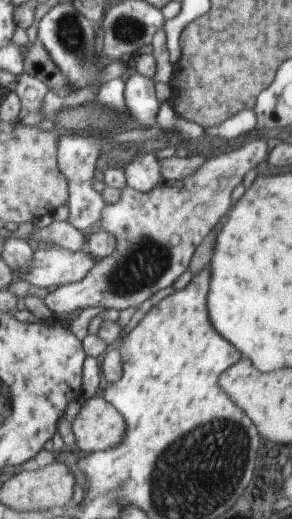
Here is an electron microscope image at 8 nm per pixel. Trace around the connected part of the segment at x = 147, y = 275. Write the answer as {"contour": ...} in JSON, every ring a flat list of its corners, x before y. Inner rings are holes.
{"contour":[[262,136,229,153,219,153,217,157,206,159,206,163,195,174,186,176,182,180,163,181,149,193,141,193,126,185,121,190,120,200,105,206,98,223,103,231,115,236,114,252,97,260,93,269,81,281,58,286,55,291,48,293,43,299,47,307,55,315,69,315,69,312,101,306,121,311,128,307,139,308,143,301,155,295,157,291,171,287,190,267,190,261,197,246,210,235,211,231,221,229,223,219,231,211,230,195,233,189,243,181,243,177,251,169,255,169,261,161,266,161,269,149,266,137]]}

